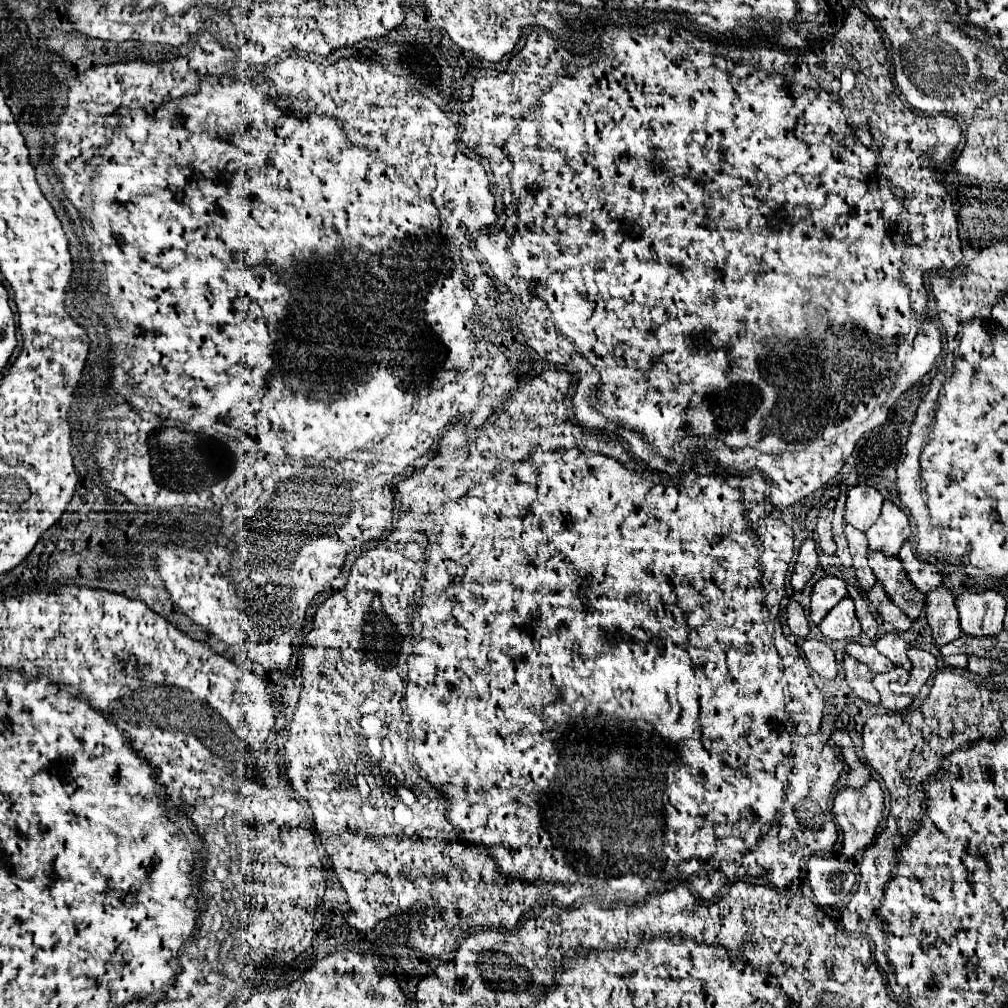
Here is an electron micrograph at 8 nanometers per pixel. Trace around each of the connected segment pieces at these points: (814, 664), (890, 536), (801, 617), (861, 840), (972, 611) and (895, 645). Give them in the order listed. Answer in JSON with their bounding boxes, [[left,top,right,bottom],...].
[[802,639,836,679],[866,501,910,557],[786,603,808,637],[832,779,884,857],[956,591,1006,637],[876,633,912,669]]

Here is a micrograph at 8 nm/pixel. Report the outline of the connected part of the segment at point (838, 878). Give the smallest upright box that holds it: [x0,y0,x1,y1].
[806,859,856,907]

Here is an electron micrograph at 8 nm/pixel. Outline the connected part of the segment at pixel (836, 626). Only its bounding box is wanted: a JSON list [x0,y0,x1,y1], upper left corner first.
[818,599,862,641]

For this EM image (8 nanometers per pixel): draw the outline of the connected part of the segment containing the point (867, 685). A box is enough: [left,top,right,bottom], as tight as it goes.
[844,655,880,705]

